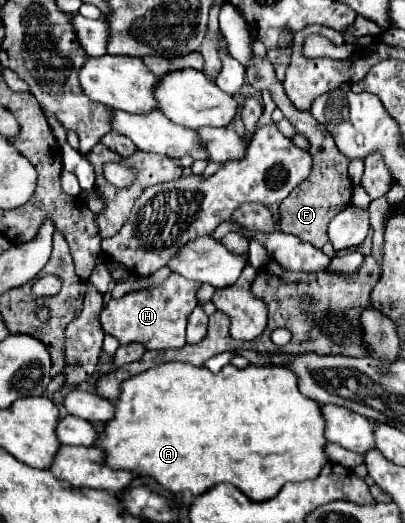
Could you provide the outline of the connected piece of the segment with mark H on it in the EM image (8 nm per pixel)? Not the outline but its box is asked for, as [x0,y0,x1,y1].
[101,274,197,350]

